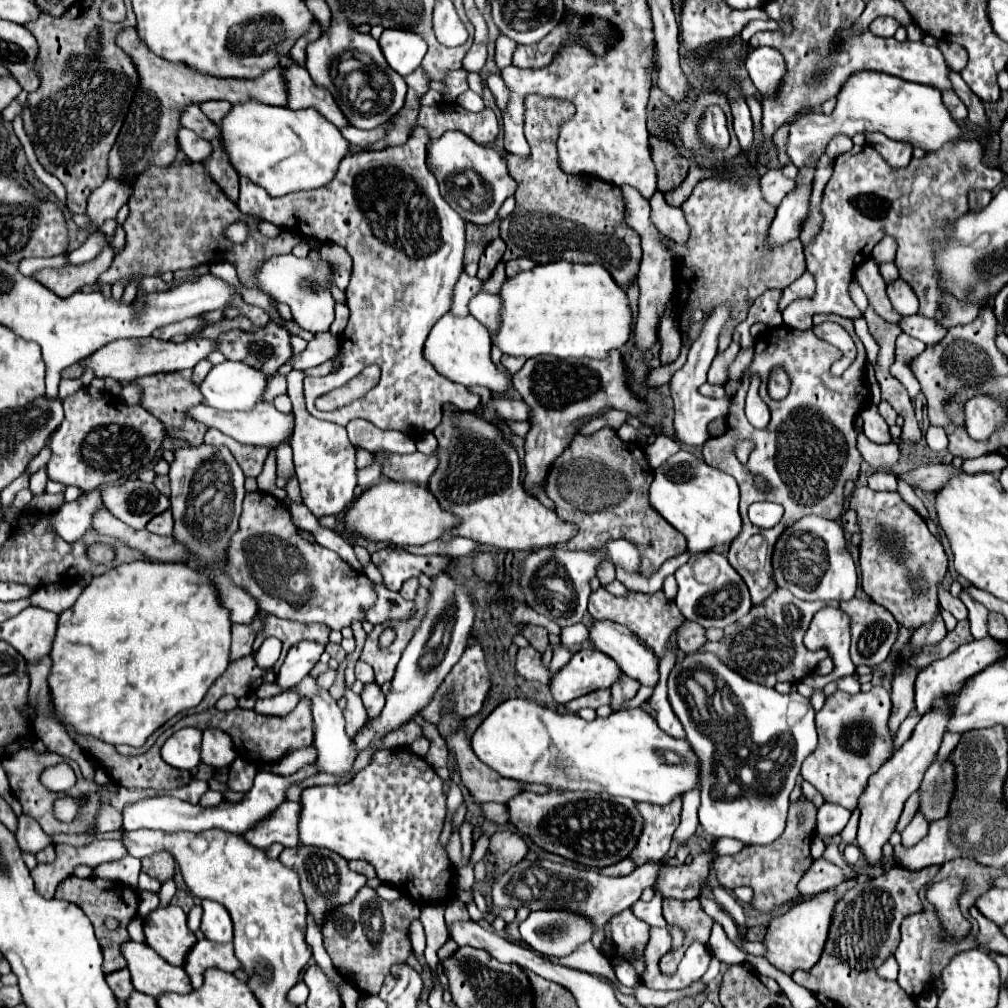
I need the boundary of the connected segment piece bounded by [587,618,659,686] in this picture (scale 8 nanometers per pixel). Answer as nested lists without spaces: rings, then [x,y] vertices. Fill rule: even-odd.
[[[589,620],[589,642],[609,654],[617,666],[631,678],[639,680],[645,686],[655,686],[659,680],[657,656],[641,640],[629,632],[625,626],[619,626],[611,620]]]

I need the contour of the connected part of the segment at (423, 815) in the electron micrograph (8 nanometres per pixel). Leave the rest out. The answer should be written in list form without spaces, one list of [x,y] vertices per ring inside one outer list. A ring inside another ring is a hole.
[[[393,748],[393,750],[375,750],[371,762],[353,776],[353,782],[347,784],[333,784],[333,786],[313,786],[313,788],[305,788],[301,794],[301,816],[299,816],[299,846],[315,846],[315,848],[327,848],[339,856],[343,856],[345,860],[367,860],[369,864],[375,866],[377,876],[381,882],[393,884],[395,888],[399,888],[403,894],[409,894],[409,898],[413,898],[415,902],[423,904],[423,902],[435,902],[435,900],[451,900],[455,894],[455,884],[453,884],[453,870],[451,870],[451,862],[447,858],[447,854],[441,850],[439,846],[439,834],[443,830],[443,820],[445,820],[445,794],[441,788],[443,780],[435,774],[435,770],[419,756],[415,756],[409,748]]]

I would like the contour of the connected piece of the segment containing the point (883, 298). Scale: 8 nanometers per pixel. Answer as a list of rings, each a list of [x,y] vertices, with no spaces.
[[[873,258],[865,260],[859,268],[857,268],[857,282],[859,286],[863,288],[863,292],[867,294],[867,300],[871,304],[871,308],[881,316],[885,318],[887,322],[893,322],[897,324],[901,320],[901,316],[893,310],[889,298],[887,298],[887,292],[885,292],[885,282],[879,274],[879,266],[877,262],[873,262]]]

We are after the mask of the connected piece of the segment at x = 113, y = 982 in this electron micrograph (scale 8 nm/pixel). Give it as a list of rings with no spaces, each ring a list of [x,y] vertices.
[[[127,968],[107,974],[107,976],[105,976],[105,980],[107,980],[109,988],[113,990],[115,998],[117,998],[117,1000],[121,1000],[121,1002],[123,1002],[123,1000],[127,1000],[127,998],[129,998],[129,994],[133,992],[133,984],[131,984],[129,970],[127,970]]]

